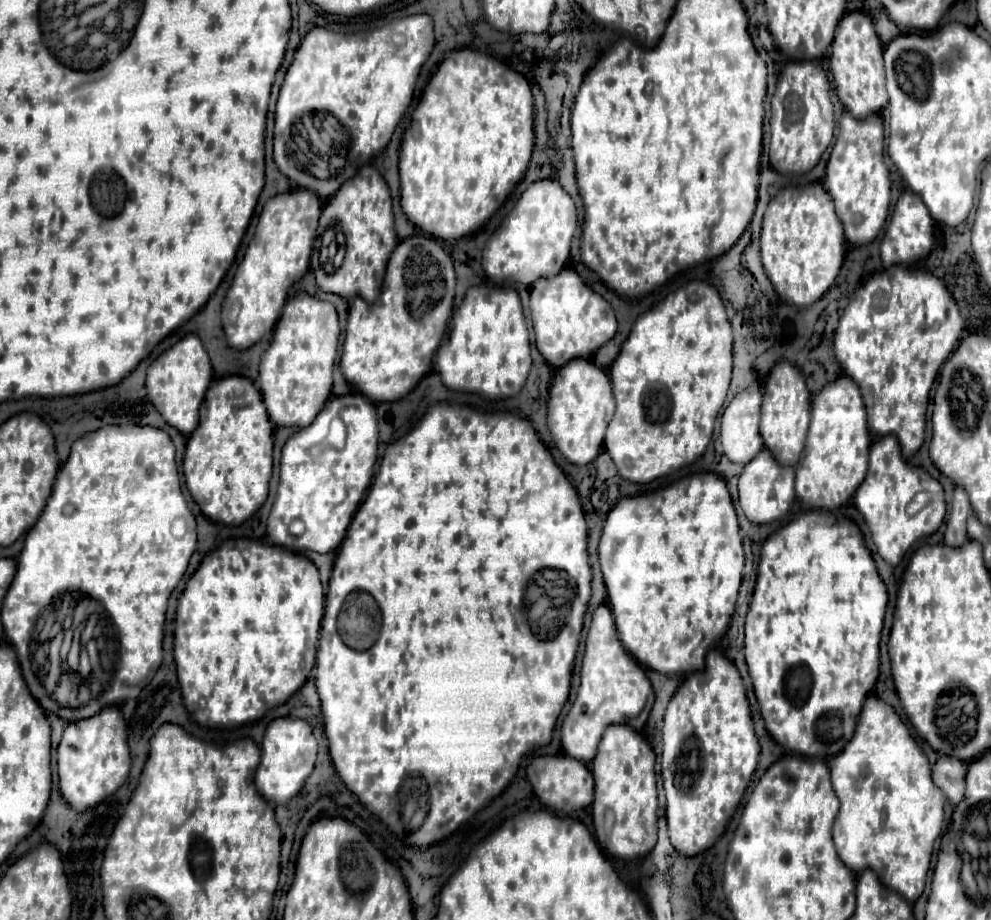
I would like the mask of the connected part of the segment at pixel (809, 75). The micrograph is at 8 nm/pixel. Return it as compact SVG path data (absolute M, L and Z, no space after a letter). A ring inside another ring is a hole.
M815 60L789 62L779 74L771 100L771 166L779 172L811 170L833 140L833 104L827 72Z

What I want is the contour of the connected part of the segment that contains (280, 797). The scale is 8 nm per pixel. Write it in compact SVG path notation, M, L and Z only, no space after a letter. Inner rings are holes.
M277 718L273 720L263 736L261 744L261 764L255 772L257 790L269 802L287 802L291 800L303 786L305 778L311 774L317 758L317 740L311 732L307 720L299 718Z

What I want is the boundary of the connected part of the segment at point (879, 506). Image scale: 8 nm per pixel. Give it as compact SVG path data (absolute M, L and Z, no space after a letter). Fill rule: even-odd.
M887 434L871 444L867 478L861 482L859 490L855 490L853 502L869 526L871 538L873 538L881 558L885 562L897 566L899 560L903 558L903 554L911 548L911 544L915 540L935 532L941 526L943 516L945 516L943 498L945 498L943 486L939 484L939 480L933 480L933 476L925 468L909 464L901 454L901 446L899 446L897 438L893 434ZM917 492L925 492L929 504L925 504L925 508L917 516L907 516L905 506L911 500L911 496Z

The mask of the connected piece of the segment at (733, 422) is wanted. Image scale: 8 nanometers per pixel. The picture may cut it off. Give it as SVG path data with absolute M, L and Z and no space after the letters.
M761 390L739 392L721 416L721 444L731 462L747 464L763 448L759 434Z

